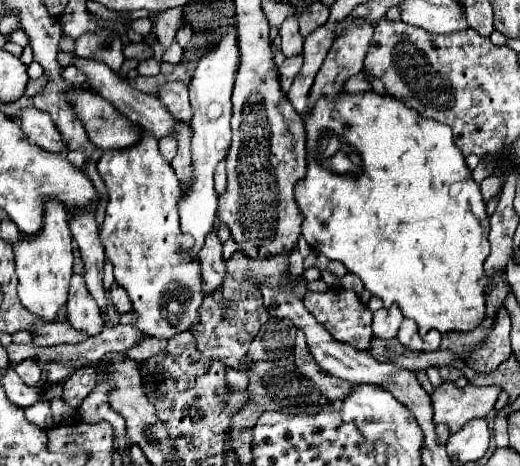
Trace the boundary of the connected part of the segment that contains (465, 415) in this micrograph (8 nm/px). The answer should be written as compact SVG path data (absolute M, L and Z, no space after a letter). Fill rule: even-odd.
M445 380L431 394L431 402L435 408L433 424L445 424L451 434L459 432L469 420L485 418L499 396L501 388L487 386L479 388L467 384L465 388L457 388L453 382Z

